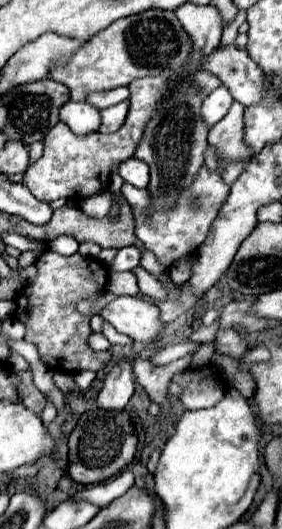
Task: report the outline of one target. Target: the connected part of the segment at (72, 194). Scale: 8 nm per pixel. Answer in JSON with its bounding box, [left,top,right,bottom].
[23,75,171,201]

